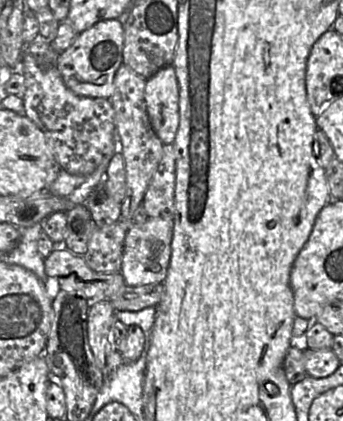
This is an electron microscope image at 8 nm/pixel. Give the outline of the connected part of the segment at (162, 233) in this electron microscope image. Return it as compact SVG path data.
M148 217L144 224L131 225L124 241L121 267L126 285L142 286L164 282L171 259L173 230L172 217Z

